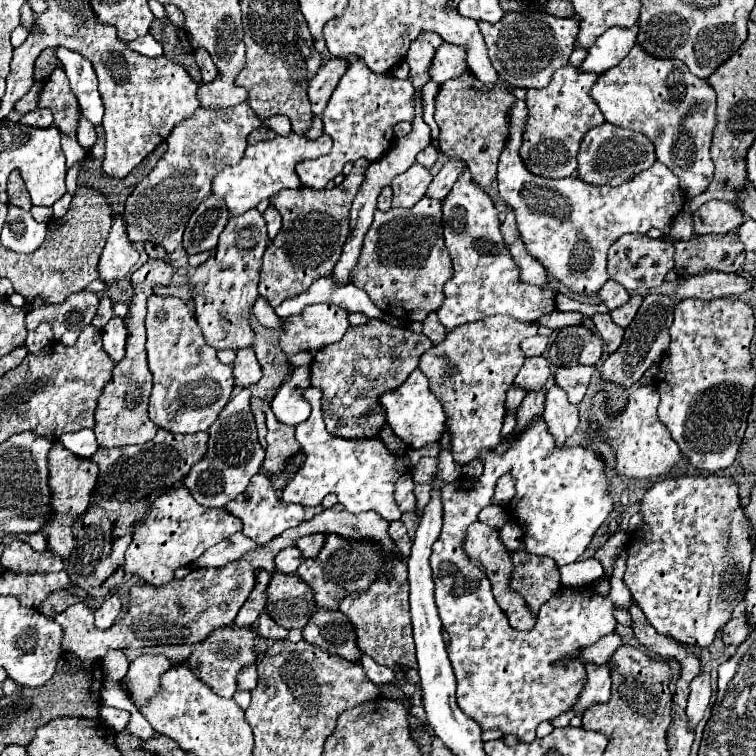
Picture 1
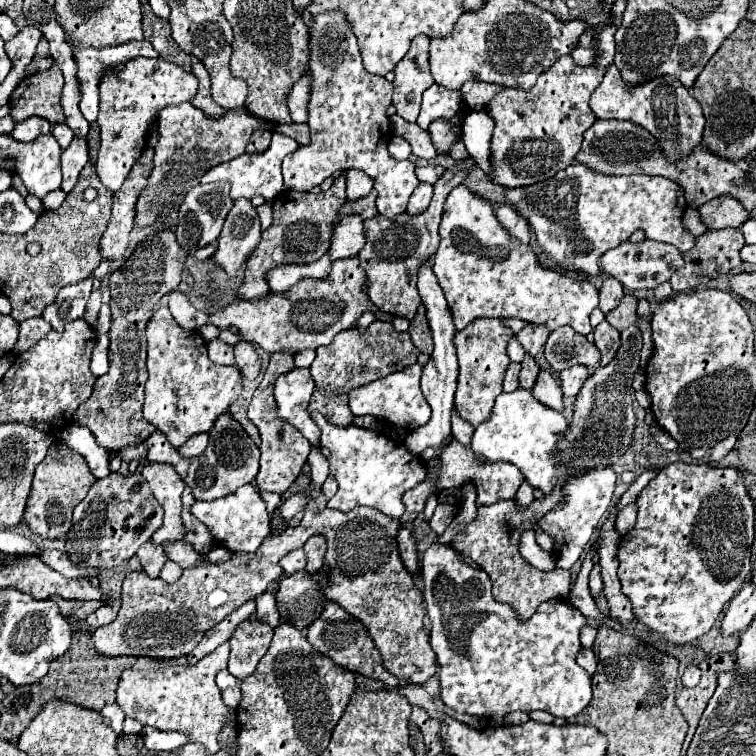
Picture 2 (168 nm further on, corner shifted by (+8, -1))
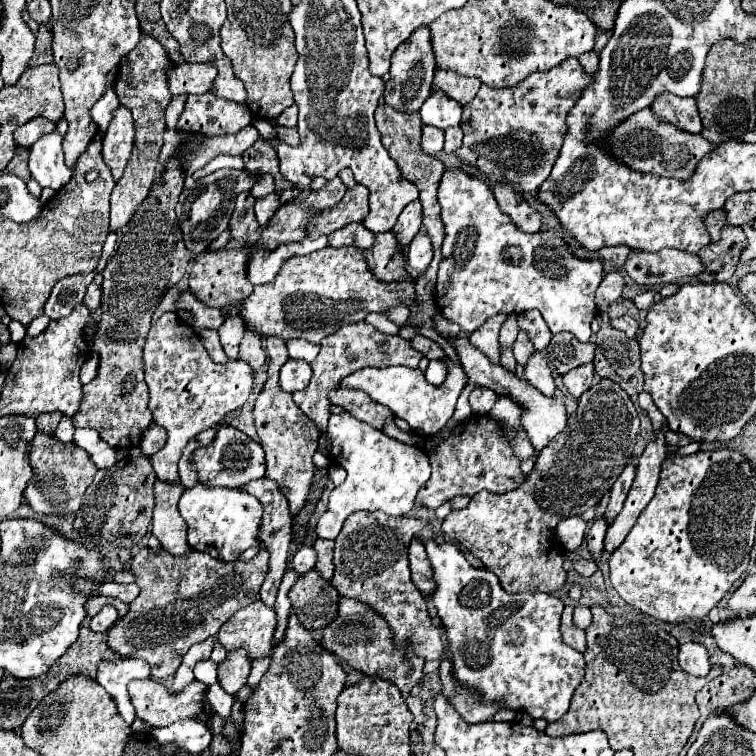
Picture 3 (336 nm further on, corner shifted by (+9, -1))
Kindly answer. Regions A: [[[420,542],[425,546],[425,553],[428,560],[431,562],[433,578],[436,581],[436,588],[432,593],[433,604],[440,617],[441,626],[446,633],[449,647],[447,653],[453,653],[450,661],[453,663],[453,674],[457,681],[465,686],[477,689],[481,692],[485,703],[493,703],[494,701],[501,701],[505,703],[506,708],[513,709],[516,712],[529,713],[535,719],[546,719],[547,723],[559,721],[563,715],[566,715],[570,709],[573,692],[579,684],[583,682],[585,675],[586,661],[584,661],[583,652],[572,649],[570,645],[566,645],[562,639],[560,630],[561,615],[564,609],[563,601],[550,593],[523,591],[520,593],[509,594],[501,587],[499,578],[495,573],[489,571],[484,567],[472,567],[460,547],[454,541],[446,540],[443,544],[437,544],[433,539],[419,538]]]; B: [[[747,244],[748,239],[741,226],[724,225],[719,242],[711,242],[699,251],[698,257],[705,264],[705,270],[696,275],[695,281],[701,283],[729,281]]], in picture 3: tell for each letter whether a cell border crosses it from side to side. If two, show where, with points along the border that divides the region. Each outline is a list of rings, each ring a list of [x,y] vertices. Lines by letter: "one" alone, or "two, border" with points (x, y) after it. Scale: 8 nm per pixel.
A: one
B: one

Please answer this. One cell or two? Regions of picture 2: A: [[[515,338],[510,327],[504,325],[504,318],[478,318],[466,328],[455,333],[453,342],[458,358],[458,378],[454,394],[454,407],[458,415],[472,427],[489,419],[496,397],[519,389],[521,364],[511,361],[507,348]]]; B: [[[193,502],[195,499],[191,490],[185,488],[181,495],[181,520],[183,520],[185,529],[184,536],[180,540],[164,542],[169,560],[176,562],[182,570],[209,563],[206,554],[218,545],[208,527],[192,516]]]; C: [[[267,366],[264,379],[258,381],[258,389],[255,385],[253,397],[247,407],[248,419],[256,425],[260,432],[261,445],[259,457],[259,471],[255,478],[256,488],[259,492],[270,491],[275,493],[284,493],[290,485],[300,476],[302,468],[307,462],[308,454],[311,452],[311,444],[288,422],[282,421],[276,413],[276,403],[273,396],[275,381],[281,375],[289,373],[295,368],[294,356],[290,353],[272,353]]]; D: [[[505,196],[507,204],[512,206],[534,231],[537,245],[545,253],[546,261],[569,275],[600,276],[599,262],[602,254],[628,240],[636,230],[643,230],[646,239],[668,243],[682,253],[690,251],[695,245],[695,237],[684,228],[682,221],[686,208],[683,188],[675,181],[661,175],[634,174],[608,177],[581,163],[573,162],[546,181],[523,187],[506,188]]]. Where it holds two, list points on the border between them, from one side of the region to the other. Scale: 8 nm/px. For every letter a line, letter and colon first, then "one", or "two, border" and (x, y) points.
A: two, border (512, 361), (503, 374), (503, 391)
B: two, border (178, 540), (188, 542), (198, 552), (205, 554)
C: one
D: one

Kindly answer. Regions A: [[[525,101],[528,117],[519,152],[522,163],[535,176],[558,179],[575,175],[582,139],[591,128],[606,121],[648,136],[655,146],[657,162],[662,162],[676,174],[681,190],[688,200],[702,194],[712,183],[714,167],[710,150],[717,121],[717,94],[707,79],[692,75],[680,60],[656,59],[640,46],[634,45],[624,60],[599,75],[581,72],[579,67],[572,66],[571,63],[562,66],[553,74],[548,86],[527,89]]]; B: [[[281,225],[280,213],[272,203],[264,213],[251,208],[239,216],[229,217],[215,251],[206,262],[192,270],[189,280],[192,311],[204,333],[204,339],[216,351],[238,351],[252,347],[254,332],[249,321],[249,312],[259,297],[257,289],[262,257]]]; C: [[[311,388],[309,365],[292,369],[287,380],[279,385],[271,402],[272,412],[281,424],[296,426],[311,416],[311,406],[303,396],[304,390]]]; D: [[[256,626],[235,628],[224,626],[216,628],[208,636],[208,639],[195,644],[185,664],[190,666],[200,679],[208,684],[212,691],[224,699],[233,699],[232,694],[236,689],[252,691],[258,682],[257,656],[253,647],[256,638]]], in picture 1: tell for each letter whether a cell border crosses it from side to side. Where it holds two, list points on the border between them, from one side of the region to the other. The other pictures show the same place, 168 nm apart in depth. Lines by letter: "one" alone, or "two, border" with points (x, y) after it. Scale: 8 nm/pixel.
A: two, border (599, 75), (591, 87), (590, 94), (605, 120)
B: two, border (263, 213), (266, 232), (271, 238)
C: one
D: two, border (256, 662), (248, 664), (236, 676), (237, 688)

